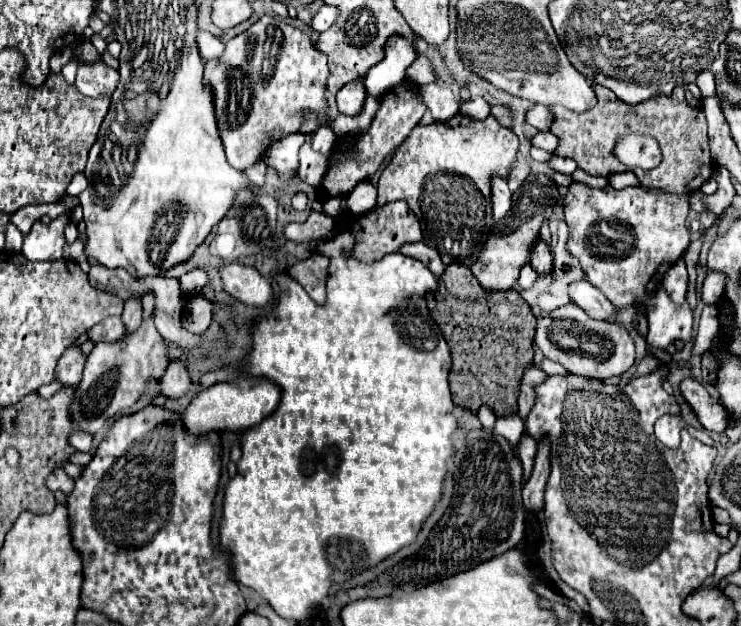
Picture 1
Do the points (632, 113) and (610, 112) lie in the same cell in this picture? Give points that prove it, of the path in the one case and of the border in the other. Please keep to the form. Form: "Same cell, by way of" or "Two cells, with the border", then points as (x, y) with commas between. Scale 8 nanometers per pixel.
Same cell, by way of (628, 117)

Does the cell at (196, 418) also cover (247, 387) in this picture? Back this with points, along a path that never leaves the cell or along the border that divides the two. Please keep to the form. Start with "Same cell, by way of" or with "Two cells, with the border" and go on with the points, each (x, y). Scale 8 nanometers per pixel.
Same cell, by way of (228, 411)

